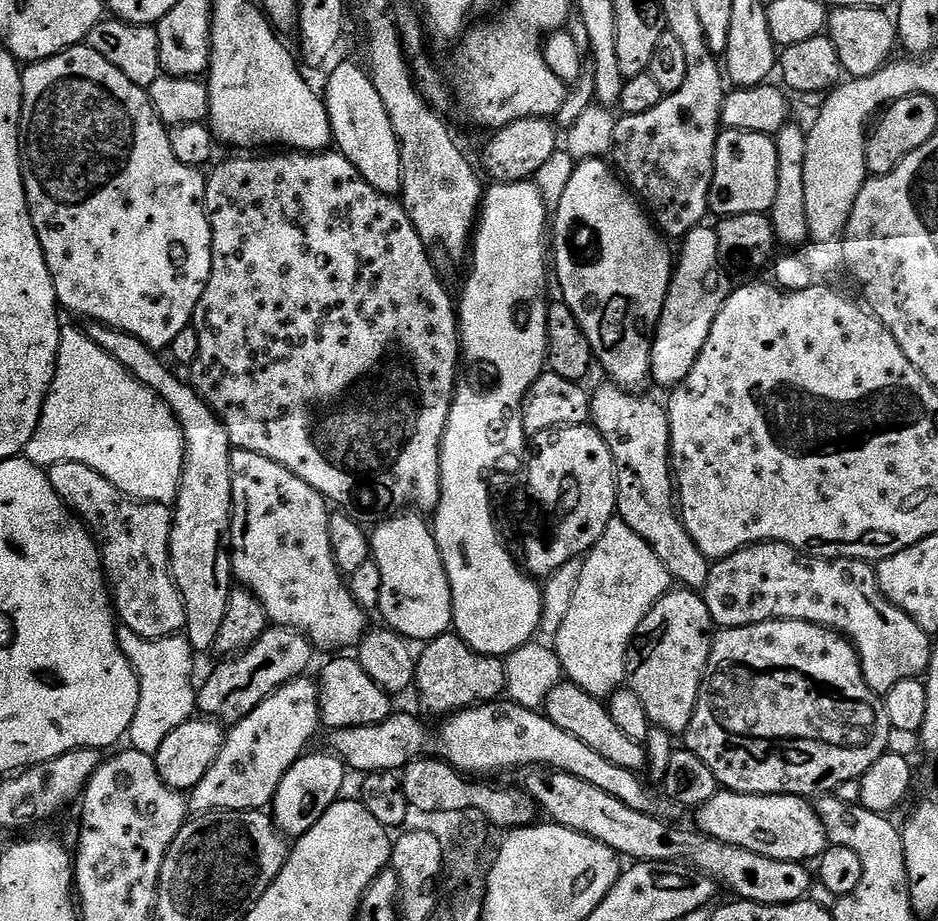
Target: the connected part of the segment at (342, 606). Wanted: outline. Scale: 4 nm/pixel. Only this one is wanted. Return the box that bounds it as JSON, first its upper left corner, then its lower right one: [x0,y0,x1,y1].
[230,450,369,654]

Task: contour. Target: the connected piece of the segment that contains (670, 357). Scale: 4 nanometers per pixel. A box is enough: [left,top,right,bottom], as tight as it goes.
[650,227,730,390]

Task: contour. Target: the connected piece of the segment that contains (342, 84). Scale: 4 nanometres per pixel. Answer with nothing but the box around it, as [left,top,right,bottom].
[322,63,402,196]

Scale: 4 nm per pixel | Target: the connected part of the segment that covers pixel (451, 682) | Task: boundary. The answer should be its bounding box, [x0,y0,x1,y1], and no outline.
[414,632,507,716]

